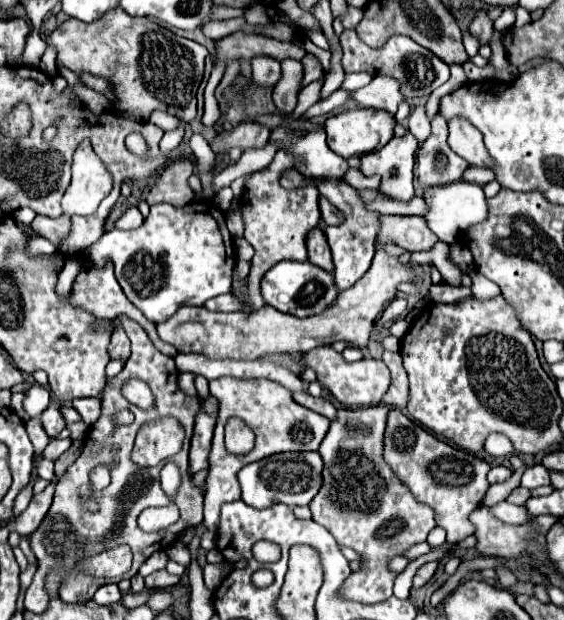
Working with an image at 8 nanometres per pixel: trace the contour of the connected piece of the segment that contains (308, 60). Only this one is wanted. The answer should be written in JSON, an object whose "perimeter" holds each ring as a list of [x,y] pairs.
{"perimeter":[[[305,55],[305,57],[301,59],[301,63],[303,63],[303,69],[305,69],[305,73],[303,73],[303,81],[301,81],[301,87],[309,85],[311,81],[319,81],[319,79],[321,79],[323,67],[321,67],[321,63],[317,61],[317,57],[313,57],[313,55]]]}

